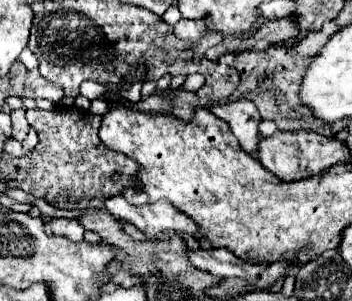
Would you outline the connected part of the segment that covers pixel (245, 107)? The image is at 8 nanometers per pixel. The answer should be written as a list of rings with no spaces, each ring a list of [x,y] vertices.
[[[238,99],[232,103],[224,103],[224,105],[214,105],[210,109],[216,117],[224,119],[228,123],[228,127],[232,129],[234,137],[240,141],[240,147],[250,153],[252,157],[256,157],[256,149],[260,143],[260,113],[256,109],[256,105],[248,99]]]

